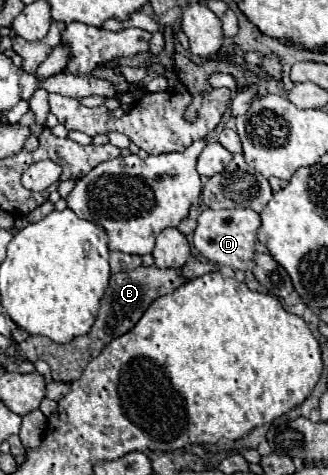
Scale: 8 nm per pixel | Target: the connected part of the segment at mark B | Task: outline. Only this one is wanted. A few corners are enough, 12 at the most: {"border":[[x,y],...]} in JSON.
{"border":[[177,269],[111,275],[89,333],[59,345],[29,335],[21,359],[71,383],[145,309],[185,283]]}

